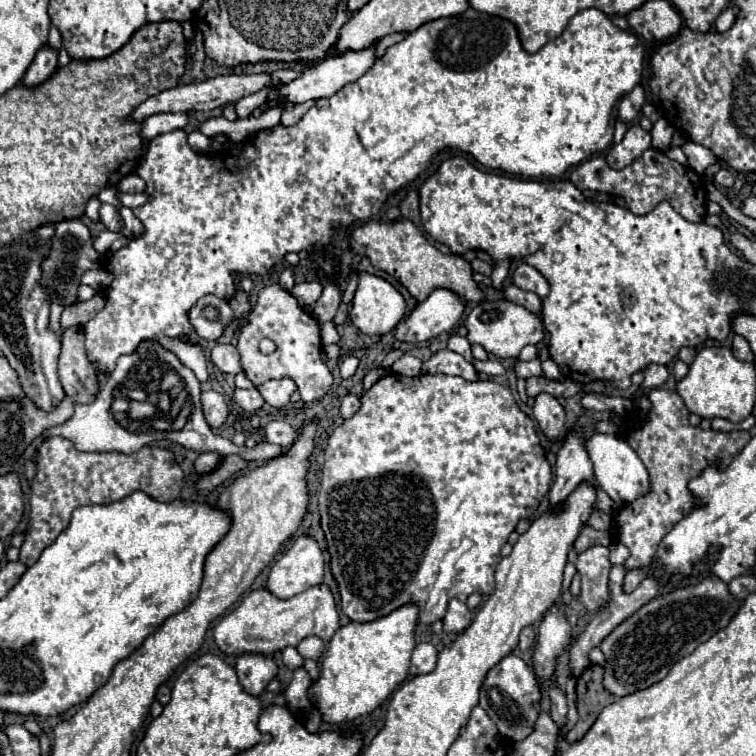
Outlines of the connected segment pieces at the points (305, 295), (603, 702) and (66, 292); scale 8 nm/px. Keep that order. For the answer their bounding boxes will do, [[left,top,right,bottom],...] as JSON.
[[292,281,322,309],[568,665,616,743],[38,219,104,305]]

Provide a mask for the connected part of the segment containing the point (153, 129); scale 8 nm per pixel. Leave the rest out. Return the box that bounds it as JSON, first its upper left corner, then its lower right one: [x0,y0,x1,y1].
[142,113,188,141]

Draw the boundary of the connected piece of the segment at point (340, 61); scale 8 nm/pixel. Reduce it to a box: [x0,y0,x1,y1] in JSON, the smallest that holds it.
[280,45,376,103]

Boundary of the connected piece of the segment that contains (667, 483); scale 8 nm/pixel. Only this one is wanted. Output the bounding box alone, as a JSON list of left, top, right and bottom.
[618,389,750,569]

